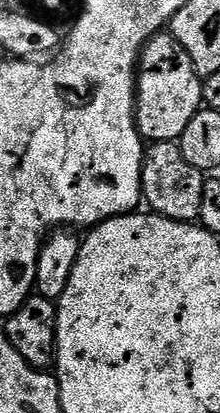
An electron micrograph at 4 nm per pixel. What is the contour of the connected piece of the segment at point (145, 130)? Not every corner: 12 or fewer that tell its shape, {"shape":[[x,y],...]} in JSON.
{"shape":[[170,32],[139,58],[135,127],[174,142],[203,106],[203,83]]}

